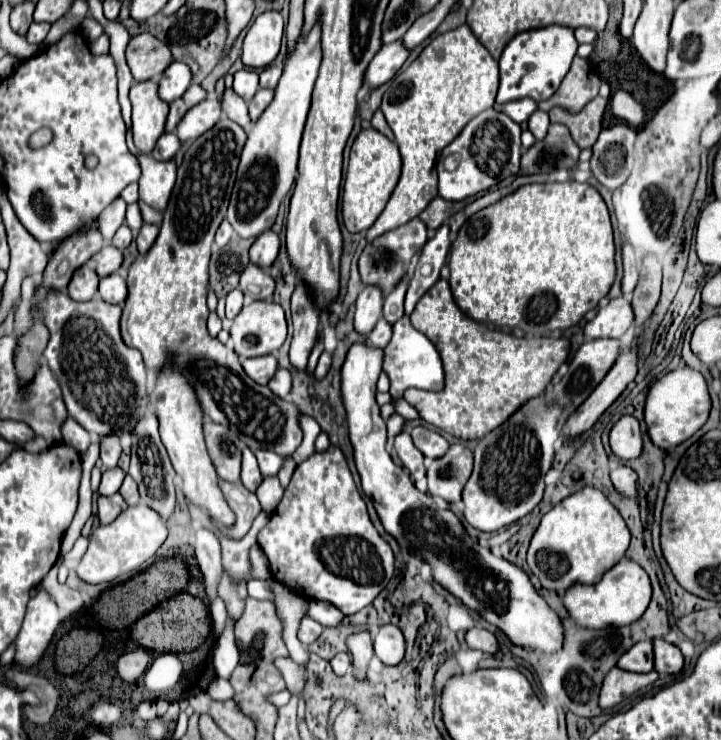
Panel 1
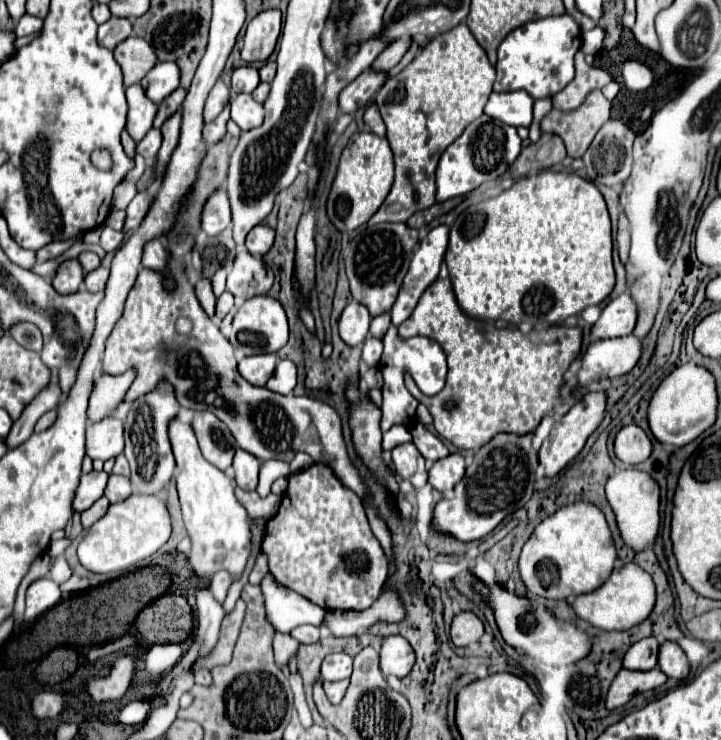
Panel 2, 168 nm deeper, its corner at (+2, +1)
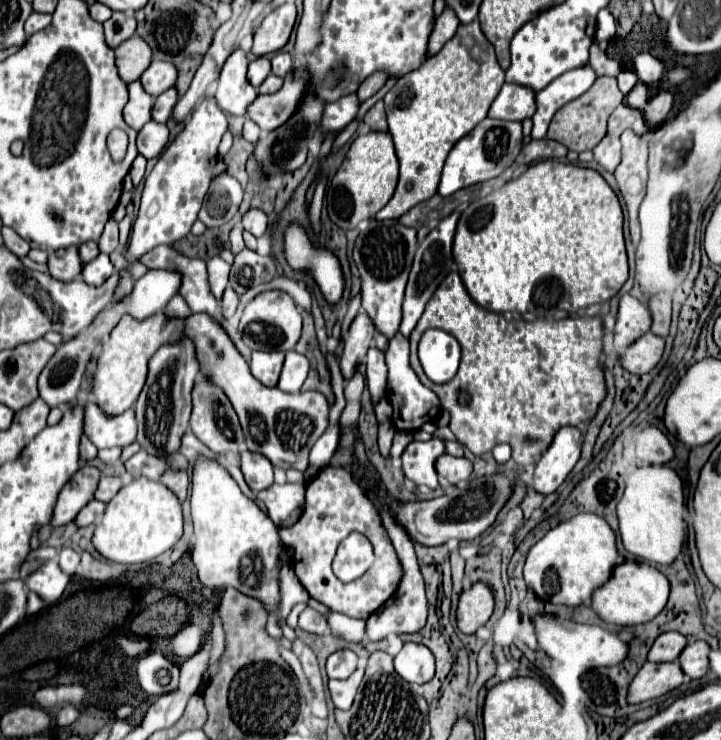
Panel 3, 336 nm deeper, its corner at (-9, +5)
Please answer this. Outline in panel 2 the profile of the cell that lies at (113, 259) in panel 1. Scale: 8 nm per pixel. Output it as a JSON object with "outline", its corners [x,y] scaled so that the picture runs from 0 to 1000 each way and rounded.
{"outline":[[[128,339],[111,342],[111,345],[108,345],[108,353],[111,353],[117,369],[122,369],[122,366],[128,366],[128,364],[133,364],[133,361],[139,358],[139,347],[136,347],[133,342],[128,342]]]}

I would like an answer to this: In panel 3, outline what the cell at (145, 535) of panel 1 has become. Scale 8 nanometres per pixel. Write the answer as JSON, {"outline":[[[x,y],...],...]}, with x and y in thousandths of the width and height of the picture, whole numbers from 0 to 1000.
{"outline":[[[193,645],[179,650],[168,661],[168,666],[148,680],[146,696],[132,712],[129,736],[146,755],[182,764],[221,753],[223,747],[234,745],[248,731],[251,723],[254,723],[254,696],[251,680],[243,672],[243,666],[234,664],[226,653]]]}

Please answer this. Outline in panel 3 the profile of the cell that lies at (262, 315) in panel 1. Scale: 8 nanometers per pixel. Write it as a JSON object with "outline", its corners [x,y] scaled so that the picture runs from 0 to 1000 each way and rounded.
{"outline":[[[393,393],[359,396],[337,420],[331,447],[343,469],[354,474],[404,474],[417,455],[417,423],[412,409]]]}

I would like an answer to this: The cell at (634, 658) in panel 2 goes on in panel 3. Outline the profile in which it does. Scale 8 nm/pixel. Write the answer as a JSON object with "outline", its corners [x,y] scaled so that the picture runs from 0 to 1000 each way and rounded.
{"outline":[[[928,853],[928,855],[917,855],[908,869],[900,877],[897,893],[906,896],[925,896],[925,893],[936,893],[942,888],[942,882],[947,880],[953,864],[945,855]]]}

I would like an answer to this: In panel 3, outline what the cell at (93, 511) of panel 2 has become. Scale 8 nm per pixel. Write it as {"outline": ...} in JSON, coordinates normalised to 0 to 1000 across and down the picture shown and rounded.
{"outline":[[[129,674],[129,677],[123,677],[123,680],[118,682],[118,688],[110,691],[110,696],[104,699],[104,707],[107,707],[110,712],[118,712],[118,709],[126,709],[126,707],[135,707],[135,704],[140,701],[143,691],[146,691],[146,680]]]}

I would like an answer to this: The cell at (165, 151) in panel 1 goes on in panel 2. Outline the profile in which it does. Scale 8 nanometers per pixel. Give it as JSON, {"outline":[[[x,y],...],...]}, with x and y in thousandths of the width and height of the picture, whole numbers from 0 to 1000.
{"outline":[[[208,174],[197,191],[189,193],[189,207],[194,207],[205,220],[214,220],[216,215],[216,207],[222,201],[222,193],[225,193],[225,182],[219,174]]]}

